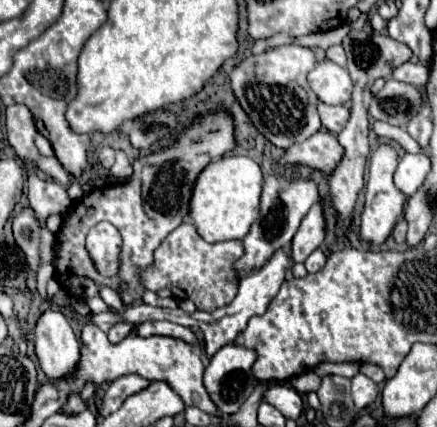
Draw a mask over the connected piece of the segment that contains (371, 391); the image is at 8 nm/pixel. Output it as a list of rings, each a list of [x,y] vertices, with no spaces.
[[[356,373],[352,377],[352,399],[354,399],[354,405],[358,411],[364,409],[366,405],[370,405],[378,397],[378,393],[380,393],[378,385],[372,379],[368,379],[366,375]]]

